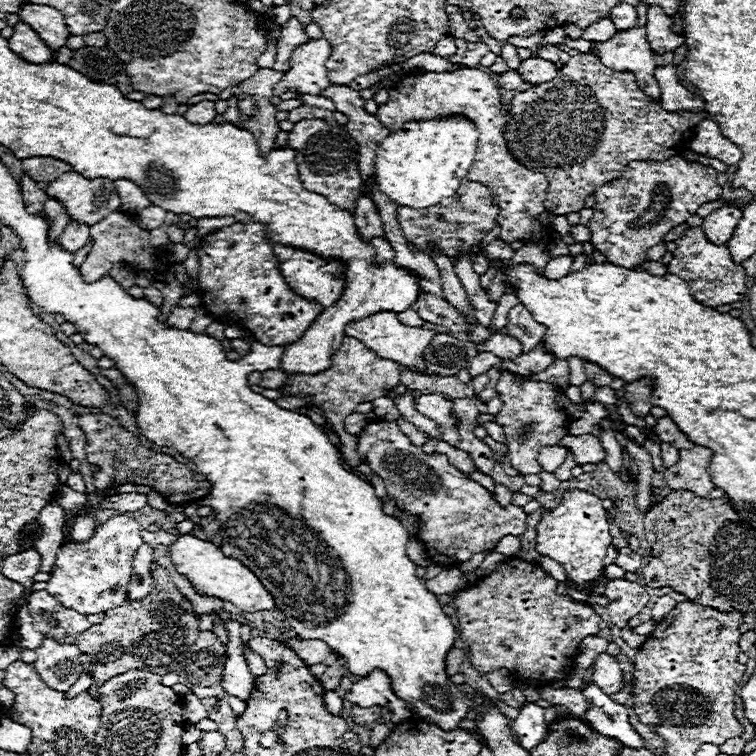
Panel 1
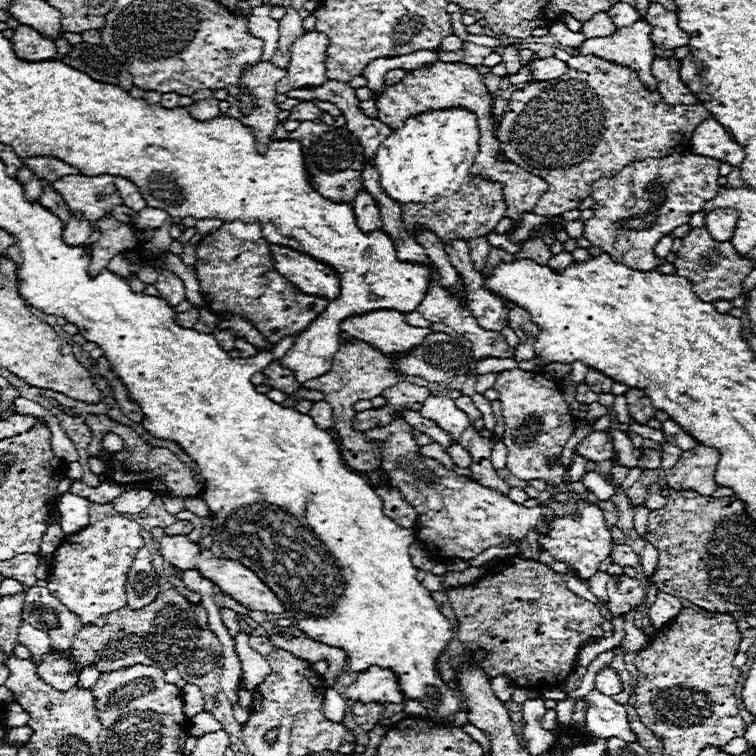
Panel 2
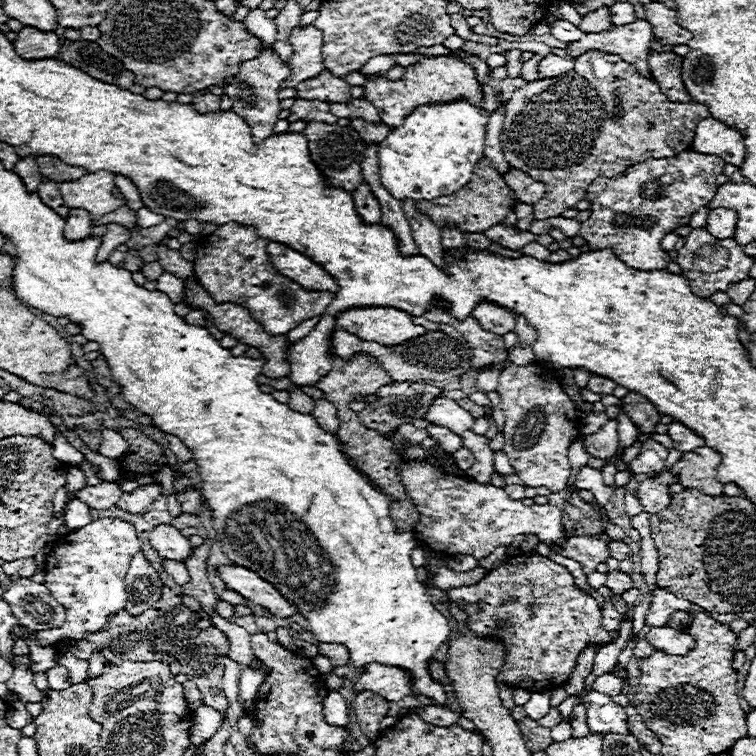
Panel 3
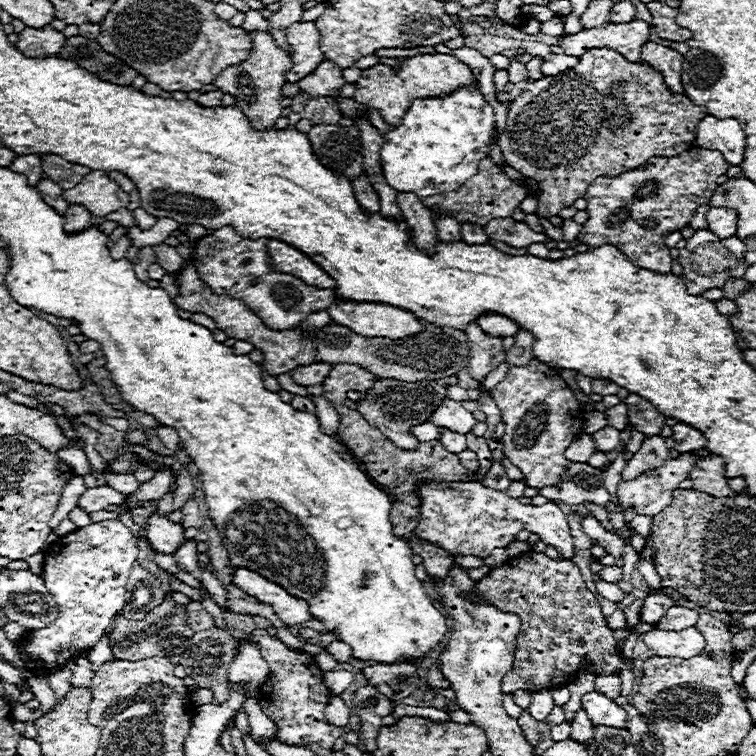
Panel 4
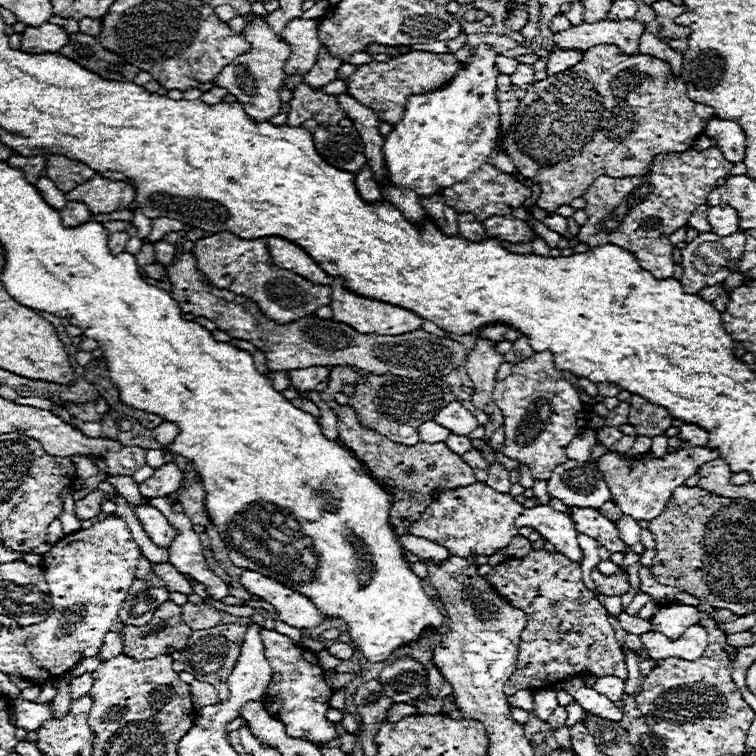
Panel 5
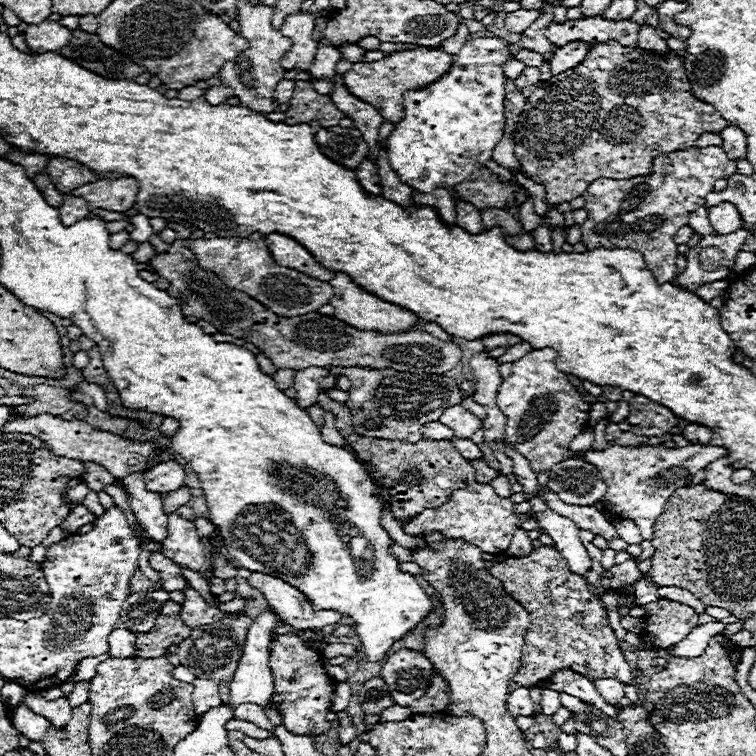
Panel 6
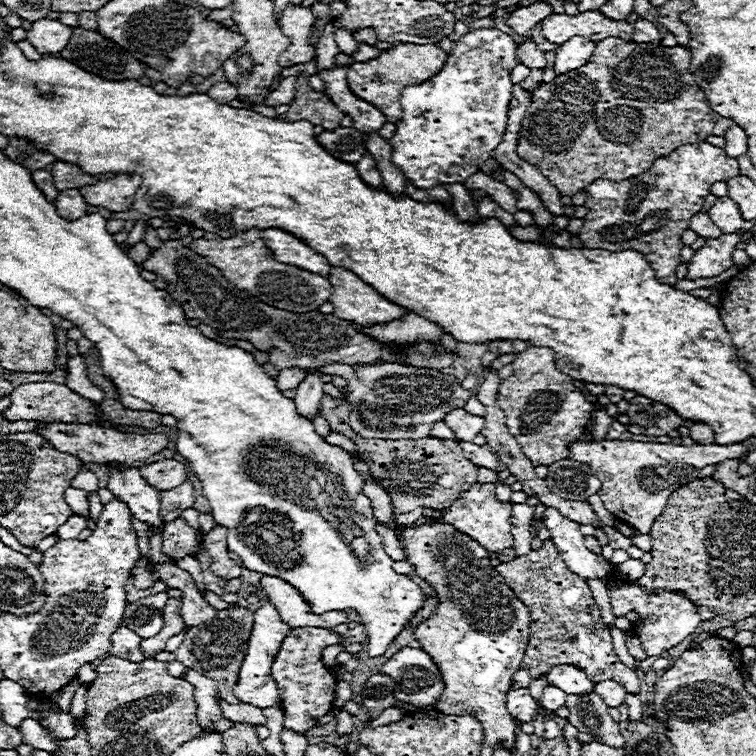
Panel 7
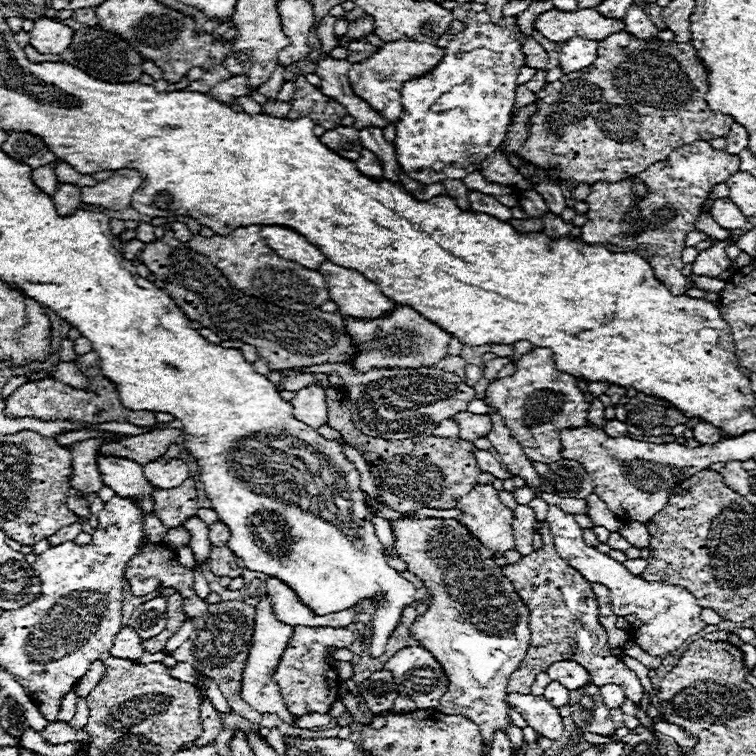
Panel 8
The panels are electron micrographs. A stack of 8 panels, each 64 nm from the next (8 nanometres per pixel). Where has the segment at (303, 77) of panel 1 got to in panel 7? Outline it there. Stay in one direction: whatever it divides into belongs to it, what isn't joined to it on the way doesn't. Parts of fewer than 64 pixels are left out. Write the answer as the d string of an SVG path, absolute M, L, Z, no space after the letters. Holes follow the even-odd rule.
M286 6L280 16L282 32L290 38L290 46L280 54L278 64L282 68L304 64L314 58L314 48L310 46L310 30L314 26L314 16L308 6Z

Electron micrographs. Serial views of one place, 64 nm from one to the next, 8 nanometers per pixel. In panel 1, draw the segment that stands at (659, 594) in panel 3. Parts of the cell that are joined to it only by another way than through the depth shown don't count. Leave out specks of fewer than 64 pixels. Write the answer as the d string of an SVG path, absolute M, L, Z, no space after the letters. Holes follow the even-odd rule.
M656 600L656 604L652 606L652 612L650 612L650 618L654 622L660 622L674 608L676 608L676 600Z

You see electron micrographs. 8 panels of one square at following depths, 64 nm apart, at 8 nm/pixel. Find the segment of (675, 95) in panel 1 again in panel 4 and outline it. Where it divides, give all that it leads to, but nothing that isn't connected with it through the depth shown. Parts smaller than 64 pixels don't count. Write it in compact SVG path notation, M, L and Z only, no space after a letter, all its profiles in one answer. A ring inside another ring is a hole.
M648 40L642 46L642 60L652 62L652 66L656 66L656 70L660 70L664 74L664 80L668 82L668 88L672 92L676 92L676 94L684 92L682 82L680 82L680 72L682 72L682 62L684 62L682 54Z

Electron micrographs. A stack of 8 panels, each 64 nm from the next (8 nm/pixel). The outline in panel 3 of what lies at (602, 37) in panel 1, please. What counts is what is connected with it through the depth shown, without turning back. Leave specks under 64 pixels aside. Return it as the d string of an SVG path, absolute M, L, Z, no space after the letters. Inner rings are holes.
M600 6L588 14L582 16L580 22L580 30L582 32L592 32L592 30L608 30L608 26L612 26L610 22L610 10L608 6Z

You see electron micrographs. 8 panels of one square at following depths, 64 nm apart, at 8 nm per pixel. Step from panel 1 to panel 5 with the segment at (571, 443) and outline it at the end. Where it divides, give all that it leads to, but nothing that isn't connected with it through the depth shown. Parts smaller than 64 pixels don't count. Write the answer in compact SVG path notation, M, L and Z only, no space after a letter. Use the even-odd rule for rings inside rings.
M604 426L602 430L598 430L598 440L604 442L604 446L612 446L616 440L620 440L624 434L618 428L612 426Z

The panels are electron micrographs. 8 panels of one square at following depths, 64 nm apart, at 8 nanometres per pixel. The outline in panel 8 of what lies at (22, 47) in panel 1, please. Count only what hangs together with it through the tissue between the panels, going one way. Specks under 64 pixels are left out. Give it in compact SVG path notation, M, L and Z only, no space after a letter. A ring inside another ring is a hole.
M40 18L34 22L34 30L30 32L30 44L40 54L62 54L72 42L74 30L50 18Z

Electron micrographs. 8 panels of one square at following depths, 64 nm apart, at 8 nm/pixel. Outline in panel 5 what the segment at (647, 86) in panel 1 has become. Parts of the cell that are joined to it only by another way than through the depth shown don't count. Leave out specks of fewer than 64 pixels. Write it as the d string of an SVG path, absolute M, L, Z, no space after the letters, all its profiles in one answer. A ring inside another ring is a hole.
M600 20L594 24L582 22L578 26L570 26L568 30L556 32L552 34L552 42L564 50L580 48L584 52L598 44L616 44L626 54L638 54L638 42L642 32L644 26L634 20Z

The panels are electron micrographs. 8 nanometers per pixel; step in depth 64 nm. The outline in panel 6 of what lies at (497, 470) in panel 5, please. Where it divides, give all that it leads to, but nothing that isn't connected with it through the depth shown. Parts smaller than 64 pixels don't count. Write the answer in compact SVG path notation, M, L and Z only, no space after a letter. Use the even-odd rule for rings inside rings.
M500 474L496 480L492 480L492 488L494 488L494 492L496 492L500 498L510 498L510 496L512 496L508 476L502 476L502 474Z

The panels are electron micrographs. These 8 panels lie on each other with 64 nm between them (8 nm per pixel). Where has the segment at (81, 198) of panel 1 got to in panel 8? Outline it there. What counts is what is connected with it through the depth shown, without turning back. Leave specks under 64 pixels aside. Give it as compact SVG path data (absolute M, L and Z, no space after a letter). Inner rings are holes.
M116 170L106 182L82 188L80 198L86 204L104 206L110 210L124 210L130 206L132 194L142 186L142 174L138 170Z

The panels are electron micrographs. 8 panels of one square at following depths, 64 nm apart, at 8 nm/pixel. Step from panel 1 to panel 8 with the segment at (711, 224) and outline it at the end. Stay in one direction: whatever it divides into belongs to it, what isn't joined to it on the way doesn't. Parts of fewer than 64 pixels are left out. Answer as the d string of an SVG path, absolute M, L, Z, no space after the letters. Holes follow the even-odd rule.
M720 198L714 202L714 206L710 208L712 218L726 230L738 230L744 228L746 224L746 216L740 212L740 208L728 200L728 198Z

